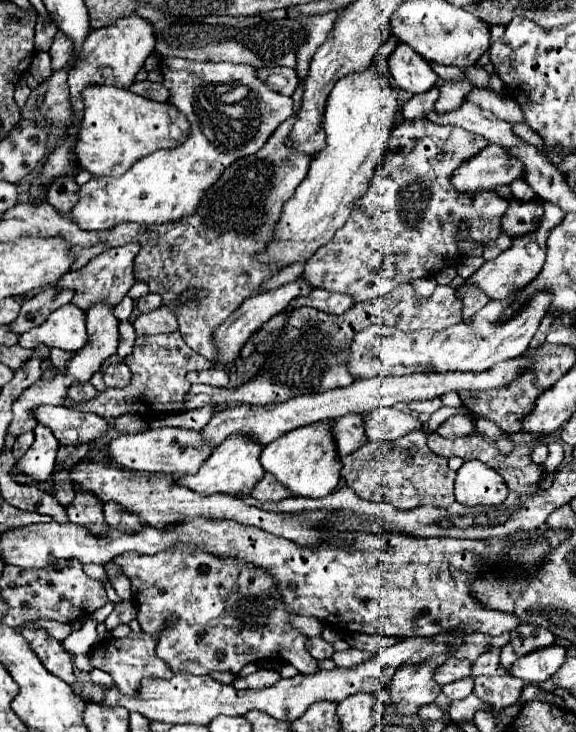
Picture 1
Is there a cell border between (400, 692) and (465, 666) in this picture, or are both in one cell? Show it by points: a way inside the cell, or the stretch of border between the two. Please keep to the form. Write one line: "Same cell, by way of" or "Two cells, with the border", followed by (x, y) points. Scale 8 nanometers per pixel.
Two cells, with the border (442, 688), (433, 679), (433, 673), (449, 656)

